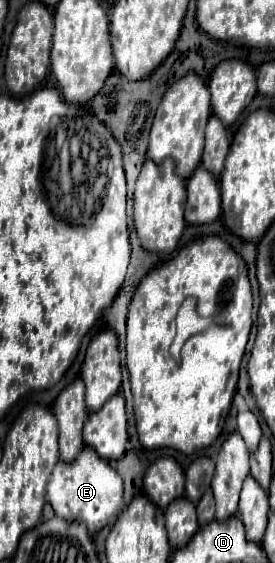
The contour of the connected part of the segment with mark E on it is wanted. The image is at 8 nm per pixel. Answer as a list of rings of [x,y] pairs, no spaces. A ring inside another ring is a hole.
[[[85,446],[81,454],[73,462],[57,462],[49,484],[47,484],[47,500],[51,502],[57,516],[65,520],[79,520],[87,526],[91,534],[99,532],[103,526],[113,524],[113,520],[123,510],[123,480],[121,476],[97,456],[91,446]]]

